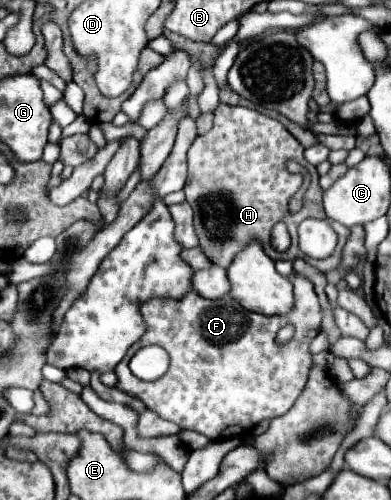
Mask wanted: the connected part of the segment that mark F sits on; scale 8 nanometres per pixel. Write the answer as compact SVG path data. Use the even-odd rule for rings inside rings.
M290 275L294 283L296 305L288 317L266 317L240 309L232 295L222 299L204 299L190 291L182 301L154 299L142 305L148 331L134 343L126 357L116 365L118 389L144 401L162 419L168 419L182 429L206 435L208 439L222 441L228 435L248 435L264 419L274 419L286 413L298 393L306 385L312 365L310 343L320 333L322 309L314 287L306 277ZM292 323L296 333L286 345L278 345L276 333L280 327ZM160 345L170 355L170 369L156 381L142 381L130 373L130 357L146 347Z

